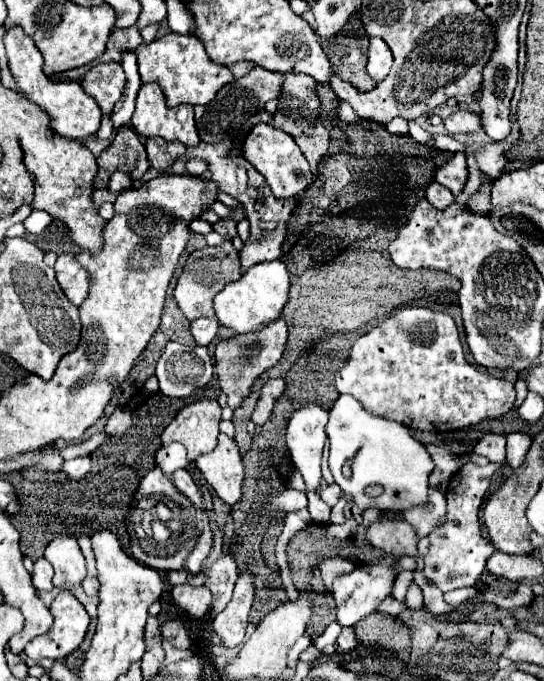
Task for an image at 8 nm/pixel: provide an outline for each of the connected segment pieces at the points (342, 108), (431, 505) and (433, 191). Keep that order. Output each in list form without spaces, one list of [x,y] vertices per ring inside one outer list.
[[[340,101],[340,105],[338,105],[338,117],[344,123],[360,123],[362,121],[362,117],[358,117],[356,111],[348,103],[344,103],[344,101]]]
[[[430,489],[428,503],[424,507],[414,507],[414,509],[404,511],[402,517],[416,527],[418,537],[424,537],[432,529],[436,529],[436,525],[440,525],[438,519],[444,517],[444,513],[446,513],[446,497],[444,497],[444,493],[438,491],[438,489]]]
[[[432,181],[430,187],[426,189],[426,199],[436,209],[446,209],[446,207],[450,207],[454,203],[452,193],[446,187],[440,187],[440,183],[436,183],[436,181]]]

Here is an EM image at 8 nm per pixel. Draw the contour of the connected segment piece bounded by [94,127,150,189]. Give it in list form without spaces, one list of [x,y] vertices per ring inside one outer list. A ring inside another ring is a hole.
[[[122,127],[110,147],[104,149],[96,161],[98,175],[94,179],[94,189],[106,189],[108,179],[114,171],[122,171],[128,173],[132,179],[138,179],[150,167],[146,159],[146,149],[130,127]]]

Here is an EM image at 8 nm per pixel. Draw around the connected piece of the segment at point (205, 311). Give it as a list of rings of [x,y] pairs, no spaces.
[[[226,241],[220,247],[204,247],[200,251],[194,251],[188,259],[186,259],[186,267],[184,273],[180,275],[176,289],[174,289],[174,299],[180,307],[180,311],[192,321],[198,317],[214,317],[214,309],[212,309],[212,299],[218,291],[222,291],[222,287],[226,287],[232,281],[240,279],[240,259],[238,253],[234,251],[232,243]]]

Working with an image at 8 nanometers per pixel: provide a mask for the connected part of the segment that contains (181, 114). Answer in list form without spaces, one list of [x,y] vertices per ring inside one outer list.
[[[156,83],[140,87],[136,97],[136,111],[132,125],[142,137],[162,137],[168,141],[180,141],[184,145],[198,145],[198,131],[194,125],[194,107],[180,105],[168,107],[162,89]]]

